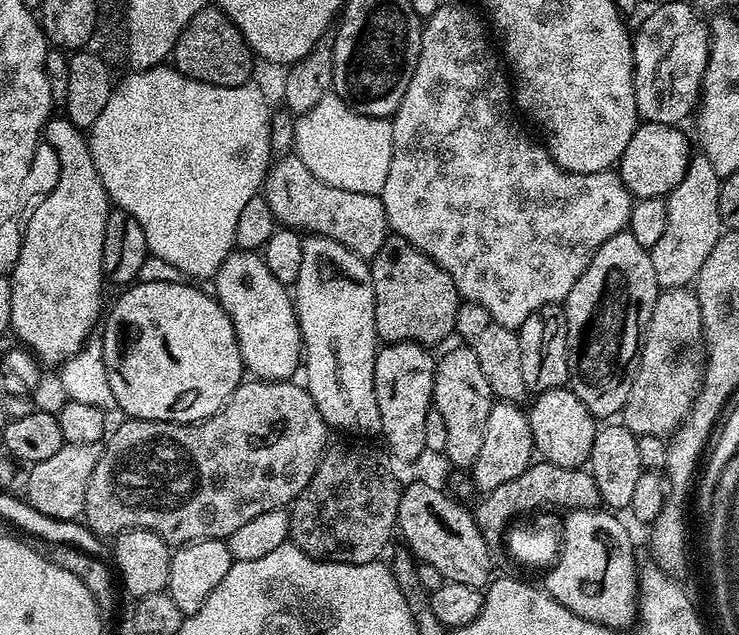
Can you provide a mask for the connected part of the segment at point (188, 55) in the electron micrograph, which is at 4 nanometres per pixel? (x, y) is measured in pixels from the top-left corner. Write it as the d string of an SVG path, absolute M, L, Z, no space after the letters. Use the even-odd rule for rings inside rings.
M206 6L190 18L170 60L182 74L214 86L238 86L252 80L254 53L242 38L238 26L234 26L227 14L215 6Z

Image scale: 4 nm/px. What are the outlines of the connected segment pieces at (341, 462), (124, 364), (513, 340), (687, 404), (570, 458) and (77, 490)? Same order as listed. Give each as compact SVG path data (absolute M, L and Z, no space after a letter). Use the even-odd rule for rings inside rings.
M368 442L356 443L360 444L329 447L315 468L314 478L289 507L289 539L310 557L352 565L375 563L394 534L402 488L394 476L393 461L383 447L370 446Z
M148 280L145 284L141 282L133 283L125 287L124 292L112 304L112 309L107 309L104 324L104 365L106 366L106 378L110 378L110 390L114 390L116 408L124 411L125 417L134 420L161 420L171 424L193 424L199 420L210 418L221 406L234 394L234 390L245 379L246 369L242 362L242 354L238 350L238 338L234 334L234 326L230 318L224 313L224 307L220 305L215 295L203 292L203 287L197 286L192 282L181 282L176 280Z
M461 303L458 314L456 315L455 335L461 336L463 347L474 350L474 358L478 358L478 363L482 365L482 374L486 374L486 382L490 382L490 390L496 400L511 400L513 402L523 401L523 396L529 395L526 382L522 382L522 346L520 345L520 337L515 331L506 326L502 326L502 322L494 322L494 318L486 310L482 310L482 306Z
M665 288L654 302L650 322L644 331L644 342L640 345L640 361L636 364L634 382L630 386L630 398L626 398L622 422L637 436L654 434L671 437L677 426L688 417L694 398L700 392L700 381L704 374L706 349L702 318L695 291L688 288Z
M571 387L546 390L535 397L532 408L527 409L532 442L537 453L545 461L563 468L584 468L590 458L590 446L594 446L597 417L574 395Z
M64 443L62 450L55 452L51 458L31 465L27 469L28 485L23 492L28 504L50 518L79 521L84 514L86 486L90 482L90 474L94 474L94 466L98 466L100 449L100 444L78 446Z

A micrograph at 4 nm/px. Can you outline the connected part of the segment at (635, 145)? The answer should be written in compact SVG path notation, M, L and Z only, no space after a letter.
M637 123L630 142L626 142L626 150L618 161L618 174L636 200L646 198L666 198L682 182L692 161L694 148L688 145L684 137L683 127L675 124Z

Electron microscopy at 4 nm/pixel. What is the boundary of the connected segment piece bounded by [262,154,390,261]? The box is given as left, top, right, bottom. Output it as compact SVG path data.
M295 154L281 155L269 167L262 195L268 199L268 205L277 225L299 230L304 234L315 234L337 240L363 260L371 261L388 241L390 229L386 210L379 195L351 193L350 190L336 189L327 185L326 182L316 178Z

